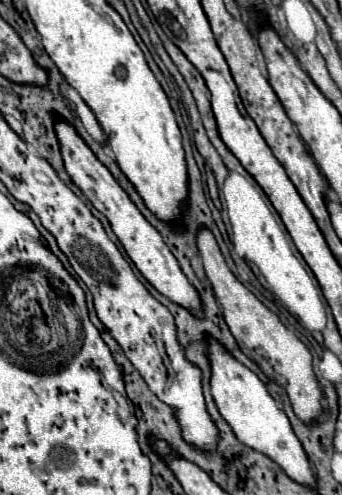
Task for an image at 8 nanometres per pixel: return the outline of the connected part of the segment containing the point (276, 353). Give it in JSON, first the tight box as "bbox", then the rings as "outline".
{"bbox":[197,228,323,422],"outline":[[[201,228],[197,232],[197,248],[199,248],[199,258],[203,260],[205,266],[205,274],[213,286],[215,298],[217,302],[223,306],[223,314],[225,314],[225,322],[231,328],[231,334],[235,336],[239,348],[243,350],[243,354],[251,360],[255,360],[255,364],[265,372],[265,376],[269,376],[273,382],[277,382],[279,386],[283,386],[287,390],[287,396],[293,404],[293,412],[307,422],[313,422],[315,416],[321,414],[323,406],[321,406],[321,390],[319,390],[319,382],[315,378],[313,372],[313,360],[311,360],[311,352],[307,350],[307,346],[293,334],[289,332],[277,314],[273,314],[267,306],[263,306],[253,292],[249,292],[229,270],[211,230]]]}

